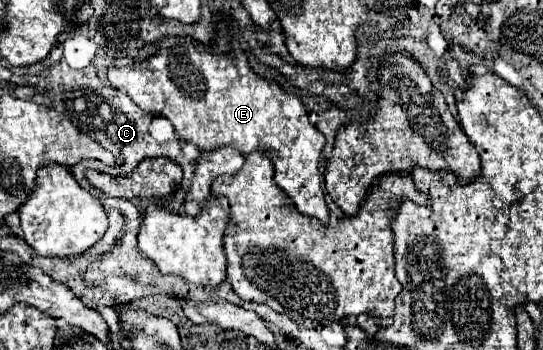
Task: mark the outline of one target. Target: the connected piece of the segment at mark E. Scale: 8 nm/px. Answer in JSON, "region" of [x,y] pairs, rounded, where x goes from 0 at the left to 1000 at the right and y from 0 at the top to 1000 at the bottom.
{"region":[[[326,126],[311,143],[289,143],[285,160],[271,171],[252,171],[234,194],[201,194],[201,234],[212,251],[223,251],[238,269],[238,280],[263,309],[267,320],[293,320],[322,360],[322,377],[355,406],[366,429],[392,429],[400,417],[429,411],[444,440],[459,440],[462,429],[484,423],[505,431],[497,443],[506,480],[505,517],[532,554],[543,577],[547,600],[565,617],[580,617],[595,640],[606,640],[606,600],[595,554],[595,509],[587,491],[587,457],[599,417],[599,389],[573,360],[565,314],[554,280],[540,263],[525,263],[510,234],[495,234],[473,217],[459,194],[459,171],[448,137],[436,137],[429,154],[392,154],[381,143],[366,143],[355,126]]]}

